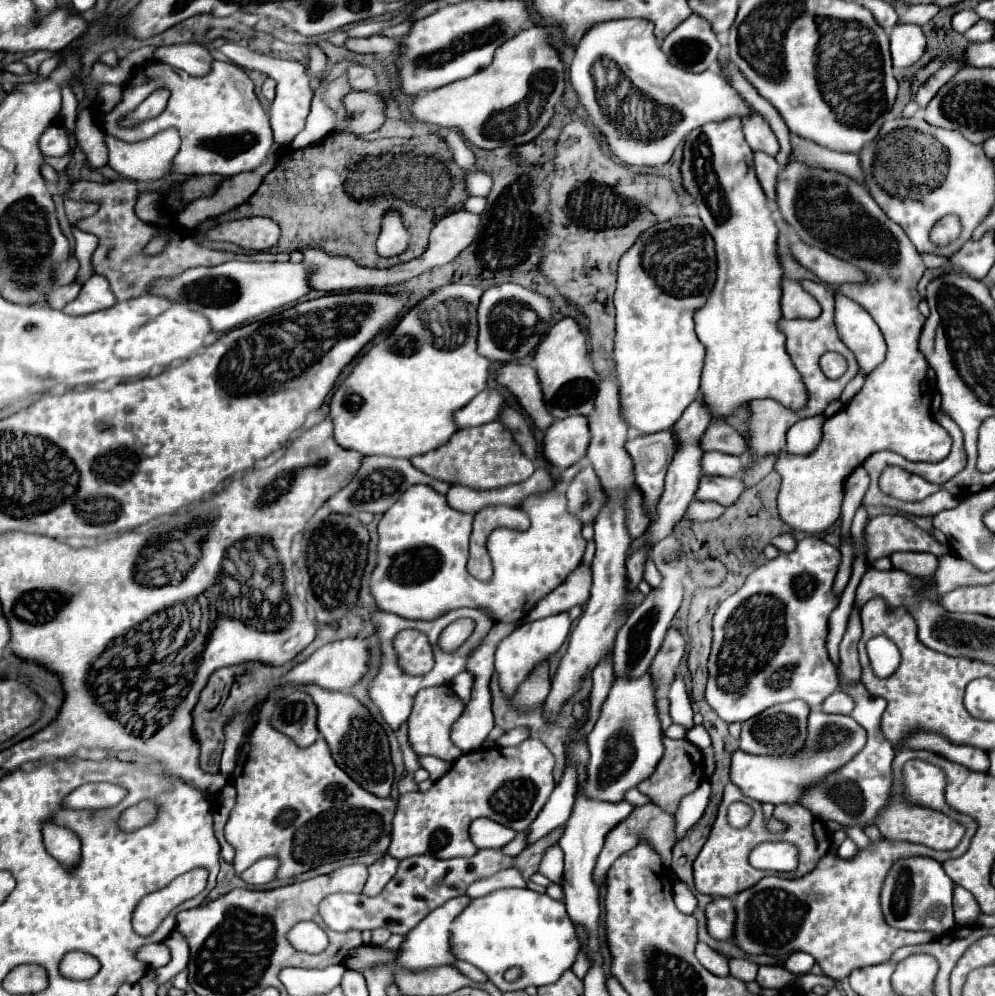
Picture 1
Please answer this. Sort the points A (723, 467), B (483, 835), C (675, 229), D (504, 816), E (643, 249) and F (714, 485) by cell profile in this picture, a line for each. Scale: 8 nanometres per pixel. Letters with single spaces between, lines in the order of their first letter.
A
B
C E
D
F

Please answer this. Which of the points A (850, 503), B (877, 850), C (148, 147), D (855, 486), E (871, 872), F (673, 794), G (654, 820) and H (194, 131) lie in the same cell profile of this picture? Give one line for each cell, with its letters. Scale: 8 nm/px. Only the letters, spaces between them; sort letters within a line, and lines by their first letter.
A D
B E
C
F
G
H

